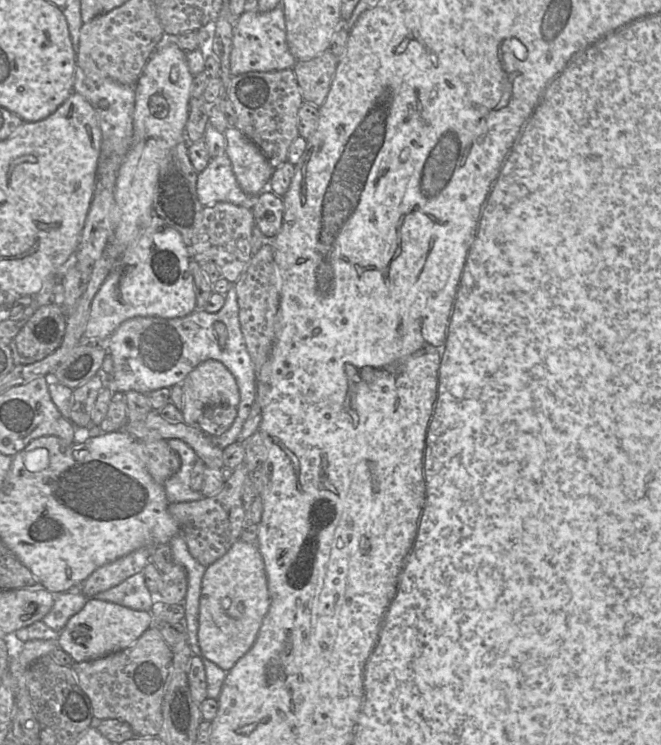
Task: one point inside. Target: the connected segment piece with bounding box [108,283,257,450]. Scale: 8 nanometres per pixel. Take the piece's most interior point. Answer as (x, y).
(149, 353)

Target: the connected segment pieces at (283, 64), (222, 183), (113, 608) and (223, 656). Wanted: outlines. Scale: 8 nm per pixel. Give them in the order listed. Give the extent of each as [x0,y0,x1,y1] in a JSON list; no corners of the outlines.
[[230,5,297,76],[197,156,259,209],[57,598,154,663],[198,539,269,672]]

